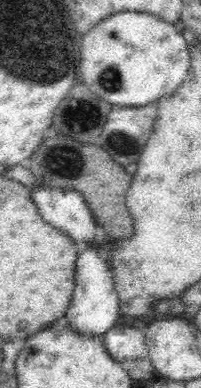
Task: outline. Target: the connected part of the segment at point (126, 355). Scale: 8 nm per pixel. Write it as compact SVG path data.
M114 325L103 333L105 347L117 362L129 365L133 360L148 356L149 349L143 338L143 332L135 326Z

